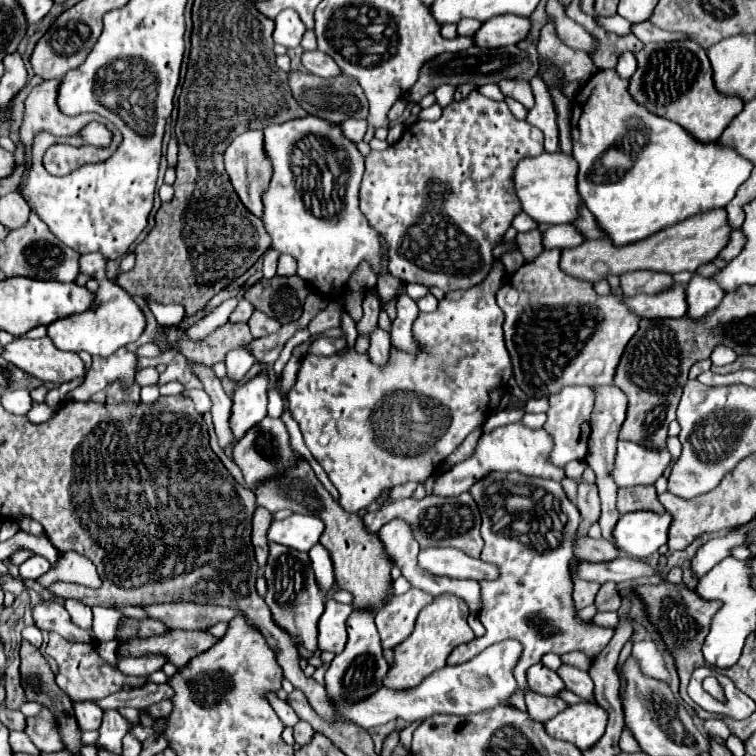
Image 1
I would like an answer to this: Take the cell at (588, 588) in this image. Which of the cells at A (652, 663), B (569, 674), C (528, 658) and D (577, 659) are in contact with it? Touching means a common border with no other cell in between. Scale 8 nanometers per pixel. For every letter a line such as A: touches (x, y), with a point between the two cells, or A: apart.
A: apart
B: apart
C: touches (571, 594)
D: apart

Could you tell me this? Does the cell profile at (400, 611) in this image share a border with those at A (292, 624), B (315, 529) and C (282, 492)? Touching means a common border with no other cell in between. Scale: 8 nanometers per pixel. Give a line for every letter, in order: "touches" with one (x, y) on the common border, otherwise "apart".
A: apart
B: apart
C: touches (385, 604)

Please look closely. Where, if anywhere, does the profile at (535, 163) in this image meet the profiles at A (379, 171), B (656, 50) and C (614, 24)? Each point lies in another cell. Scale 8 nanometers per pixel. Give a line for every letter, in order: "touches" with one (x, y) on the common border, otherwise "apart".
A: touches (513, 182)
B: apart
C: apart

